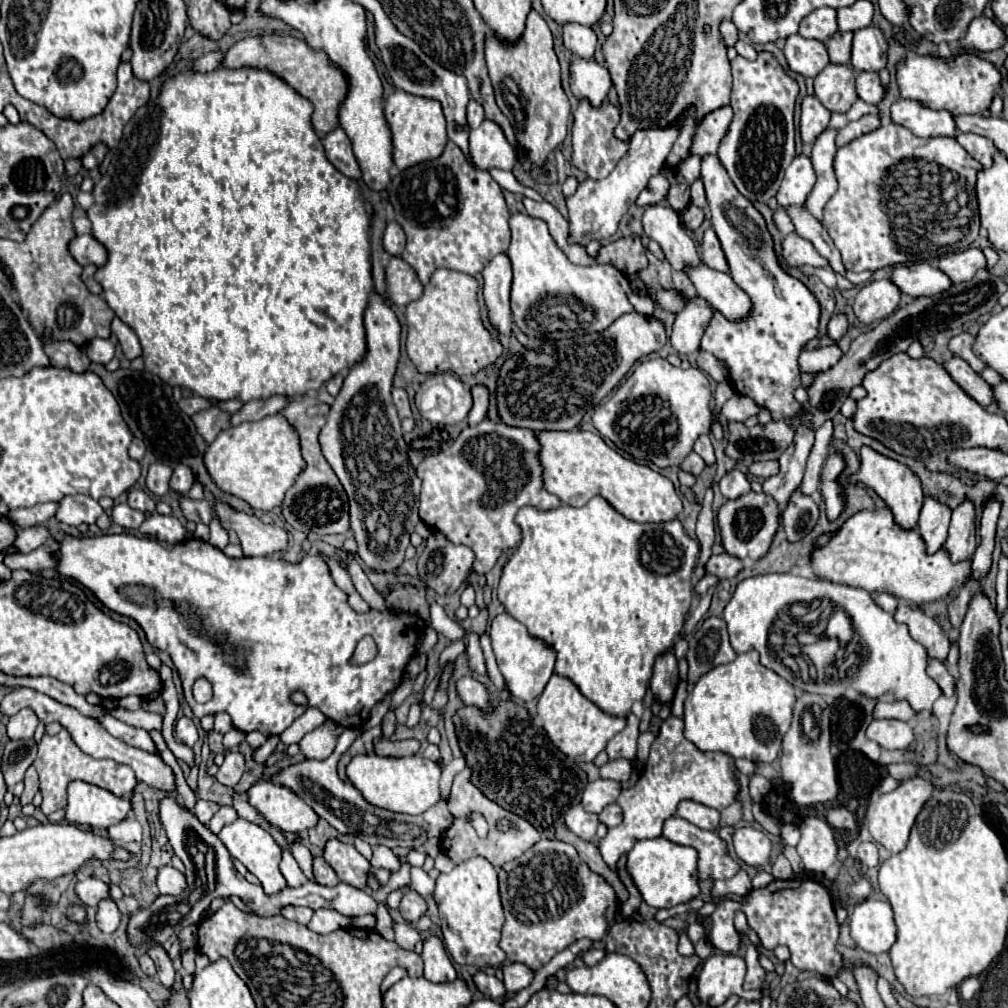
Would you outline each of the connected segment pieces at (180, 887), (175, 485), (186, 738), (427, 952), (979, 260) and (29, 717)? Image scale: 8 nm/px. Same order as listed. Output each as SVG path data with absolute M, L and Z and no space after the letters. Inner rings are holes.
M162 866L158 870L156 876L156 888L160 894L170 894L170 896L178 896L184 892L186 888L186 878L182 872L178 872L172 866Z
M180 464L180 466L174 470L174 474L172 474L172 480L170 480L170 488L172 488L174 492L186 494L186 492L192 488L192 484L194 484L194 482L196 482L196 478L194 478L192 470L190 470L188 466Z
M178 718L176 720L176 726L174 726L174 732L176 732L176 738L180 742L184 742L186 746L194 746L196 740L198 740L198 730L194 726L194 722L190 718Z
M428 936L424 940L422 960L424 960L424 978L426 980L444 982L444 980L456 978L456 970L452 966L452 960L448 958L444 942L438 936Z
M968 248L956 254L948 254L938 262L938 268L952 280L952 284L968 282L984 266L986 258L978 248Z
M24 708L8 720L8 736L12 740L28 740L34 736L36 726L38 726L38 716L30 708Z

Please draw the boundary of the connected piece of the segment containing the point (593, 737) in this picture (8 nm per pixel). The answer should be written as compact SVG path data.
M552 674L552 678L548 680L544 692L538 698L538 716L544 724L544 730L548 732L552 744L556 744L556 748L560 748L566 756L572 756L572 760L576 762L592 762L598 752L602 752L608 744L608 740L620 732L626 724L626 716L610 716L606 712L602 712L594 702L590 702L580 690L578 686L560 676L560 674Z

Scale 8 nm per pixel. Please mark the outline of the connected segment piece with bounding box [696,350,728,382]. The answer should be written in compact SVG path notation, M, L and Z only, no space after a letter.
M700 350L698 358L696 358L696 366L698 366L700 370L704 370L706 374L710 374L716 382L728 382L726 366L724 366L718 358L714 358L712 354L708 354L708 352Z

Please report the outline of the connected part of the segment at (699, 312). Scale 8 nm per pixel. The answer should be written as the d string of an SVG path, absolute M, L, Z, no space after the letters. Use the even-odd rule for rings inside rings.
M696 296L694 300L690 300L686 308L680 314L676 314L672 336L670 336L672 348L678 354L696 352L700 348L700 338L710 318L712 318L712 308L706 304L704 298Z

